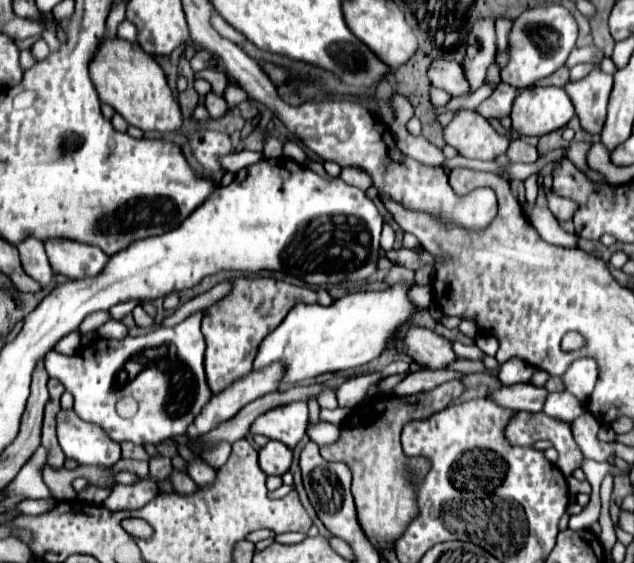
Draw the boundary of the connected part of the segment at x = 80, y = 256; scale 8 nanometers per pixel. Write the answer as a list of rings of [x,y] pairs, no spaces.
[[[45,240],[45,248],[55,272],[75,280],[99,274],[109,260],[103,250],[73,240]]]

